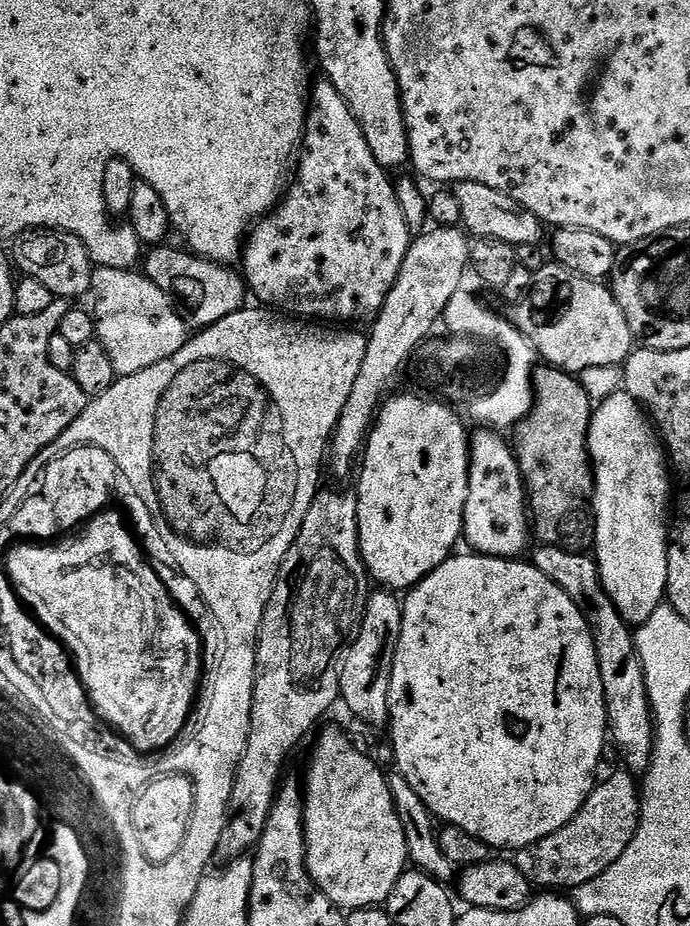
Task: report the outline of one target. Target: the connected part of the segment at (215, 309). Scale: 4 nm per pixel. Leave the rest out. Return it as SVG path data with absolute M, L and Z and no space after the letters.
M188 250L168 252L165 257L168 258L168 277L164 280L163 295L172 301L189 329L210 328L222 318L240 311L245 303L244 296L246 297L246 281L243 275L237 271L232 272L234 270L231 267L205 260Z

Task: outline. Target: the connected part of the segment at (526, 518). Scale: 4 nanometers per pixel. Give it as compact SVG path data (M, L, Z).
M481 427L480 432L473 431L468 446L468 497L464 511L463 539L473 553L481 556L498 556L501 558L520 558L523 552L529 551L530 540L530 509L524 487L524 478L516 461L513 445L503 440L499 431Z

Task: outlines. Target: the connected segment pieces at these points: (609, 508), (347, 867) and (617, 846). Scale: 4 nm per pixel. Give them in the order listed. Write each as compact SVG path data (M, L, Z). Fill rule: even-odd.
M622 390L618 394L601 400L595 405L592 413L592 425L588 431L588 454L592 458L594 469L594 515L596 518L594 559L596 565L600 567L602 586L606 590L606 594L610 594L618 614L622 614L624 621L630 626L639 626L648 621L650 614L654 614L654 610L658 610L660 604L665 603L668 590L668 533L670 531L670 492L668 496L668 480L670 484L670 464L666 459L666 449L641 404L631 394Z
M328 728L320 736L316 749L312 752L312 761L308 764L308 777L303 777L302 791L304 793L304 853L308 859L308 872L312 876L312 883L341 910L355 910L358 908L370 908L380 906L387 901L388 896L394 890L398 878L409 867L408 847L406 846L406 834L402 830L400 815L396 813L396 801L392 798L389 777L384 777L384 772L364 752L359 752L352 745L352 740L344 732L336 728Z
M632 780L597 783L578 814L554 834L519 849L514 863L527 880L540 890L575 890L597 880L630 846L640 825L641 789Z

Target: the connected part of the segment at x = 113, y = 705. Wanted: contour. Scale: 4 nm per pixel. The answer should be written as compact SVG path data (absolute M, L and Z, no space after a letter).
M100 516L100 520L96 520L96 524L92 524L92 528L84 532L84 536L80 536L80 540L72 540L72 544L62 546L64 550L60 550L58 546L58 550L54 552L50 548L40 548L40 552L36 552L36 548L28 548L12 556L12 576L15 576L16 584L20 584L20 592L24 592L24 596L28 596L32 604L36 604L36 612L40 612L40 616L44 616L44 620L48 620L48 624L56 628L56 636L60 641L74 649L76 656L80 656L80 672L84 672L84 680L88 680L88 688L92 688L96 704L100 704L100 708L104 708L104 712L108 712L108 716L112 716L112 720L116 720L116 724L120 724L120 728L124 728L124 732L128 732L128 736L132 736L132 740L136 740L140 748L152 748L157 754L171 749L179 741L180 733L184 731L184 726L188 723L198 699L198 689L202 684L202 672L200 676L202 645L197 640L192 640L192 632L184 628L184 620L180 620L180 616L172 612L172 604L168 604L164 588L156 584L156 576L152 576L152 572L148 572L148 568L140 564L136 548L132 548L132 540L124 536L124 528L120 528L120 520L116 520L116 516Z

